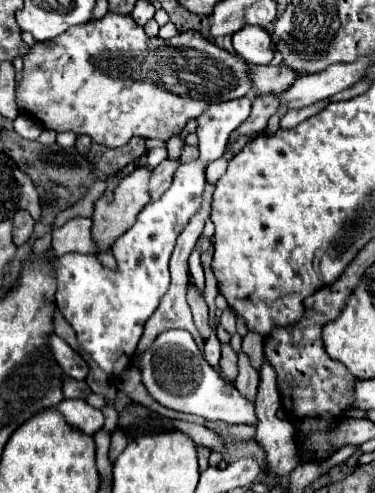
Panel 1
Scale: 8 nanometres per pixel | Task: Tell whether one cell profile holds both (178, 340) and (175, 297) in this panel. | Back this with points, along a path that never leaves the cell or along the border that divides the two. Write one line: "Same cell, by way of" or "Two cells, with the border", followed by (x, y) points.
Two cells, with the border (151, 344), (165, 331), (182, 329), (191, 333), (198, 348), (202, 350)

